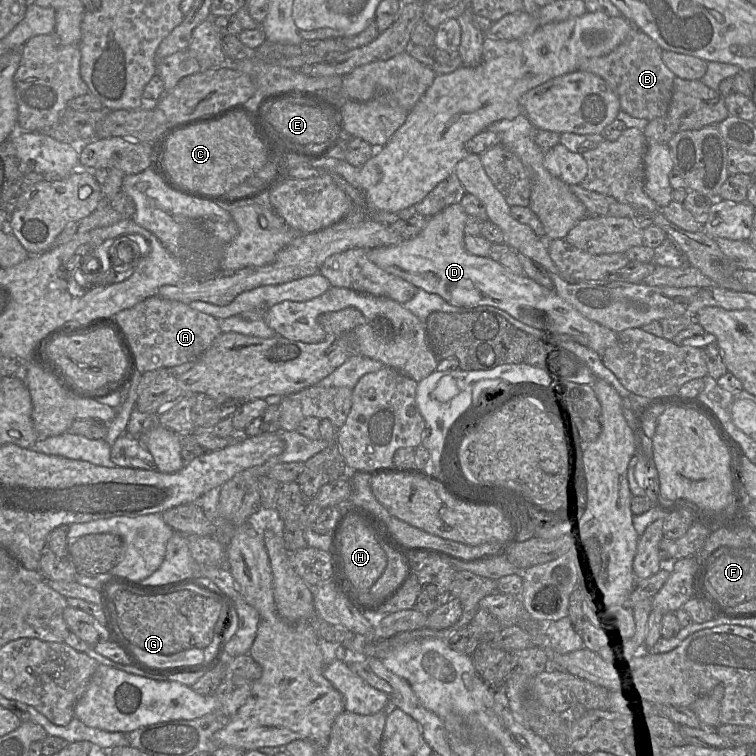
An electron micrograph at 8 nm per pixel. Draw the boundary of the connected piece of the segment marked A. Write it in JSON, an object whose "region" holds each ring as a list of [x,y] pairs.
{"region":[[[159,296],[149,297],[118,312],[115,317],[128,338],[141,373],[195,362],[222,333],[220,320],[214,316],[193,309],[189,304]]]}

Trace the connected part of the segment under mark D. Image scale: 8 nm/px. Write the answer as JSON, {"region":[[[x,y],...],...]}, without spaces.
{"region":[[[460,203],[447,206],[436,215],[428,217],[425,228],[416,237],[404,239],[396,245],[373,248],[368,251],[368,258],[384,271],[398,276],[428,293],[439,295],[451,305],[497,307],[529,326],[576,339],[576,341],[597,351],[602,357],[603,352],[615,343],[618,333],[585,317],[561,298],[554,289],[545,288],[526,275],[517,276],[489,257],[470,254],[463,243],[467,216]]]}

